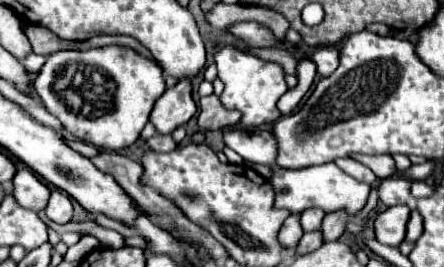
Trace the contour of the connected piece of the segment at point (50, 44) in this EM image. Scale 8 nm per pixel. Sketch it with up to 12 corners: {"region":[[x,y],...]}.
{"region":[[44,26],[24,28],[34,54],[56,50],[88,50],[122,44],[152,58],[130,36],[94,36],[90,40],[62,40]]}

